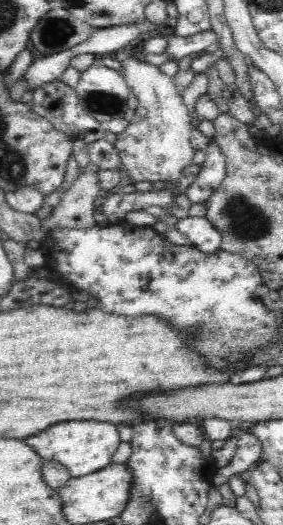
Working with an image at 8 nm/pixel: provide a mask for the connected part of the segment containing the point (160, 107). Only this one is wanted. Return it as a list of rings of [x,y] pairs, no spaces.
[[[130,54],[126,60],[121,61],[121,66],[125,71],[124,79],[130,93],[138,99],[134,118],[117,134],[114,143],[126,169],[125,173],[135,182],[151,181],[156,185],[175,186],[181,177],[181,171],[193,163],[195,152],[190,142],[193,126],[187,106],[176,91],[173,79],[161,73],[159,67],[142,60],[141,54]]]

